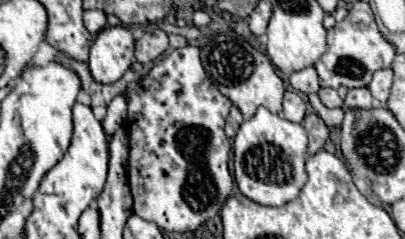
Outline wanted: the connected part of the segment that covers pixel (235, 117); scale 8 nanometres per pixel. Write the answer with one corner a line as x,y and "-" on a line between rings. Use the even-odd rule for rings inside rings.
233,106
233,108
231,108
231,112
229,112
229,118
227,118
227,128
225,128
225,132
227,132
227,136
229,136
229,138
233,138
233,136
235,136
235,132
237,132
237,130
239,130
239,126
241,126
241,122
243,122
243,116
241,116
239,108
237,108
237,106

